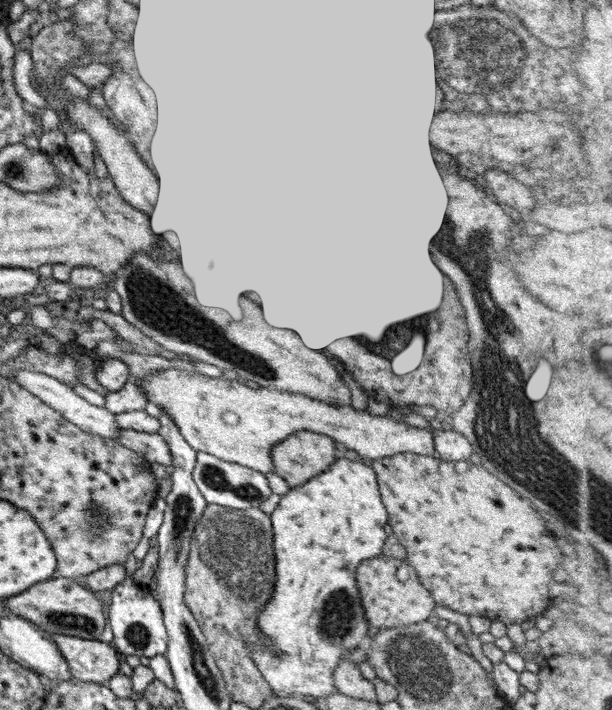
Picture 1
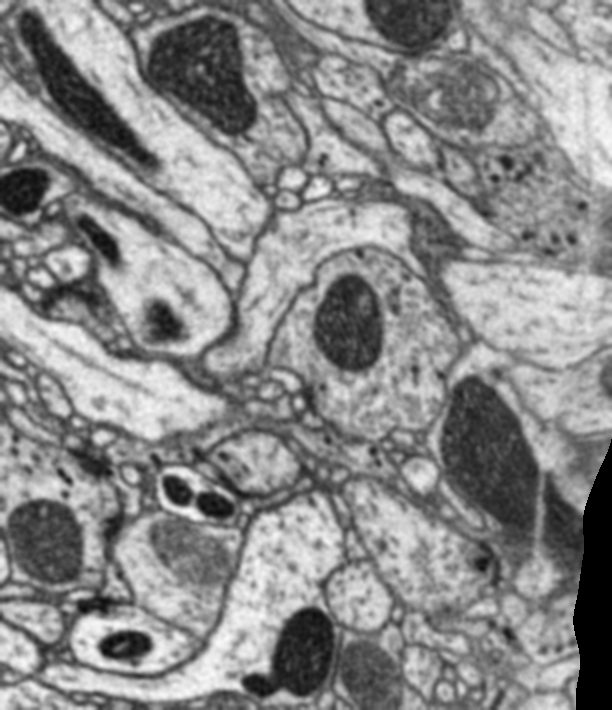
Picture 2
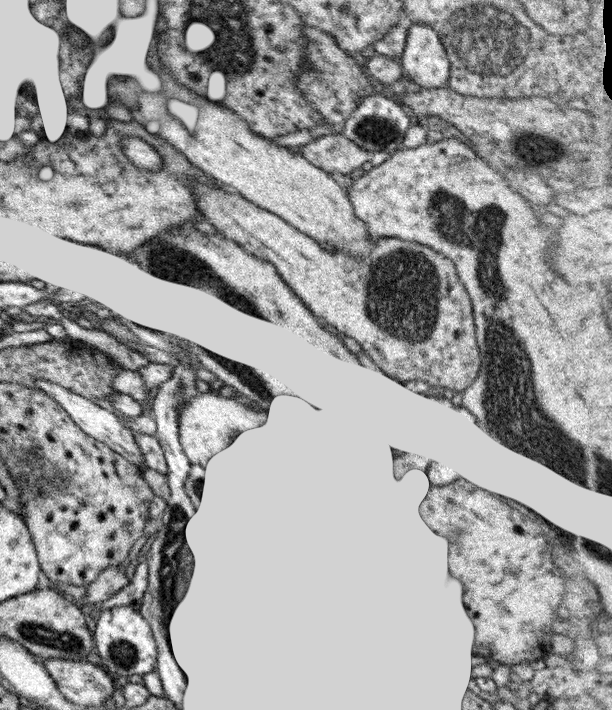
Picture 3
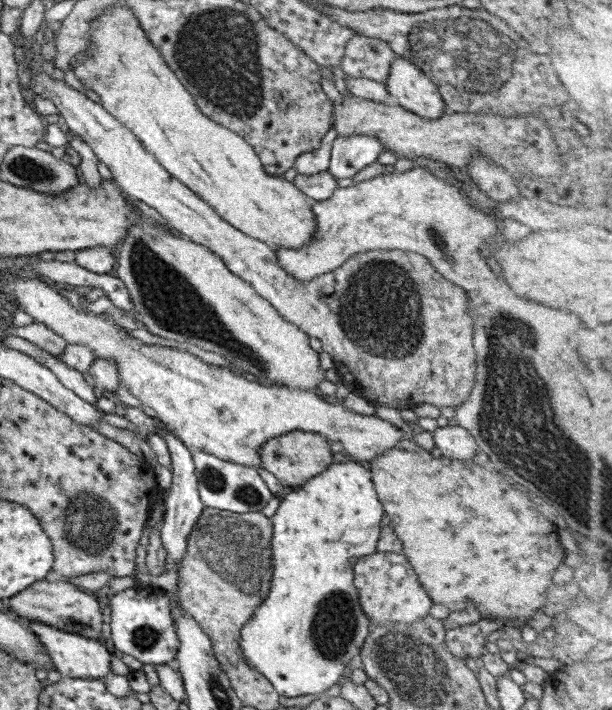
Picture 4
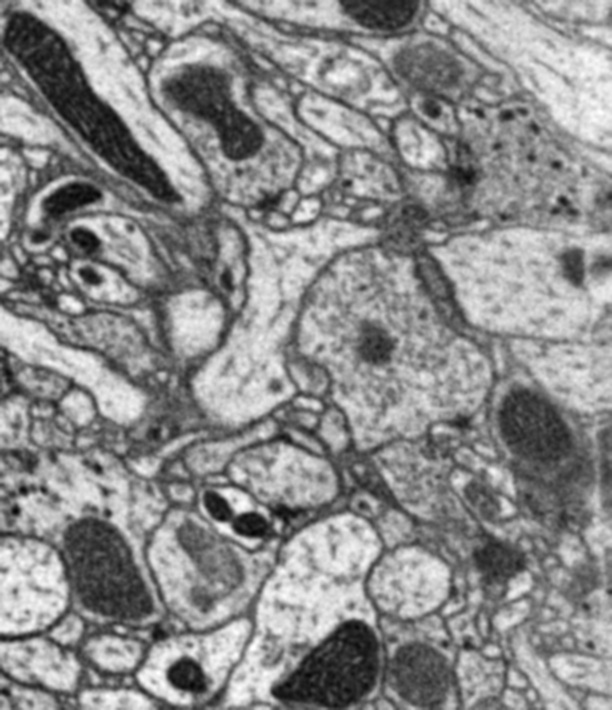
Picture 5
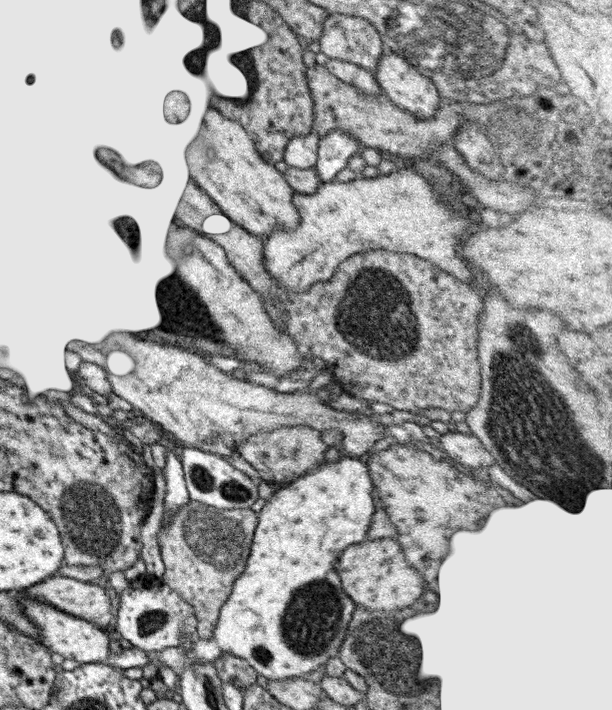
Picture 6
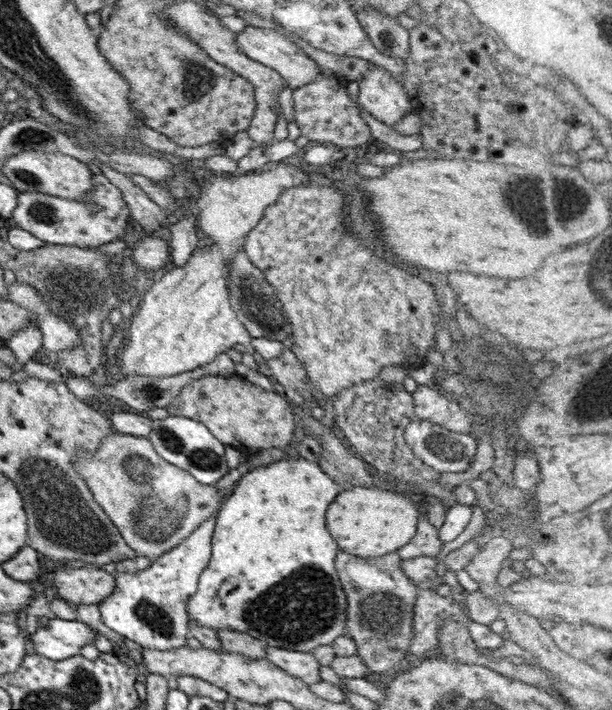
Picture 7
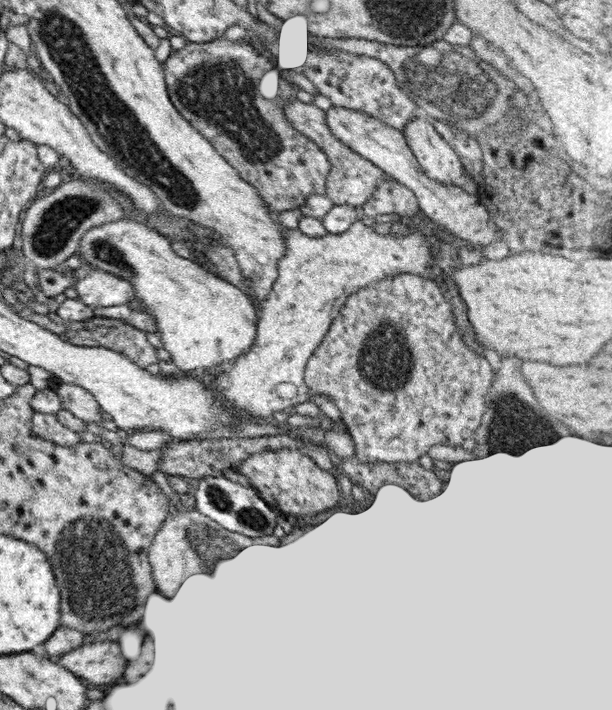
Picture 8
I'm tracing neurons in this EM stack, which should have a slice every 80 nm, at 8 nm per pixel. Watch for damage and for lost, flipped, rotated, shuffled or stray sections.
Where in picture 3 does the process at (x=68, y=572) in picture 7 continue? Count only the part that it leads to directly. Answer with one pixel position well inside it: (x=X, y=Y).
(x=43, y=624)

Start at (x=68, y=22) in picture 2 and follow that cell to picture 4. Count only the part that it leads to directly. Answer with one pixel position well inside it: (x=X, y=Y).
(x=126, y=71)

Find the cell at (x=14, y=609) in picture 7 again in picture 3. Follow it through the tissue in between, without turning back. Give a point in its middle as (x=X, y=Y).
(x=85, y=685)

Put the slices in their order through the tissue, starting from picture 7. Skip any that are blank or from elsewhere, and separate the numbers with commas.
7, 5, 8, 2, 6, 4, 1, 3

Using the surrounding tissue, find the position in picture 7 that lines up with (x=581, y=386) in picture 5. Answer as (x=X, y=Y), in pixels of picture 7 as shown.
(x=550, y=324)

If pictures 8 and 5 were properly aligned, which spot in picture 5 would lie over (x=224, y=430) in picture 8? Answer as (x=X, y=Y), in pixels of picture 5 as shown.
(x=218, y=433)

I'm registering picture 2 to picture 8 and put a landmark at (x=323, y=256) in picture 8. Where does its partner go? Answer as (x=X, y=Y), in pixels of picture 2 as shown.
(x=290, y=227)

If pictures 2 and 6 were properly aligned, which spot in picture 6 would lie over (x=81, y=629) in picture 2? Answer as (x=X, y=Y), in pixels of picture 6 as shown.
(x=129, y=608)

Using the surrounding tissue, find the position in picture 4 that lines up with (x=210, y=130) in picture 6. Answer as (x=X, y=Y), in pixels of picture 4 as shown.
(x=212, y=143)

